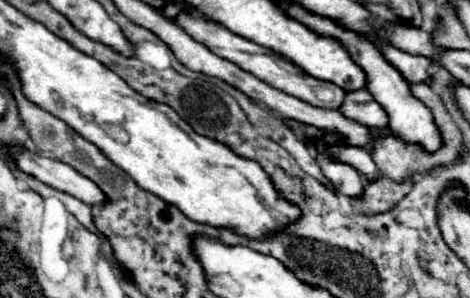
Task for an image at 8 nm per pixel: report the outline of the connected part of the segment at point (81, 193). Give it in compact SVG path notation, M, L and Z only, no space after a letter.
M37 151L17 153L17 165L25 173L31 173L39 181L43 181L45 185L67 195L73 195L91 207L101 207L109 201L107 195L91 179L87 179L85 175L81 175L79 171L61 161L39 155Z

